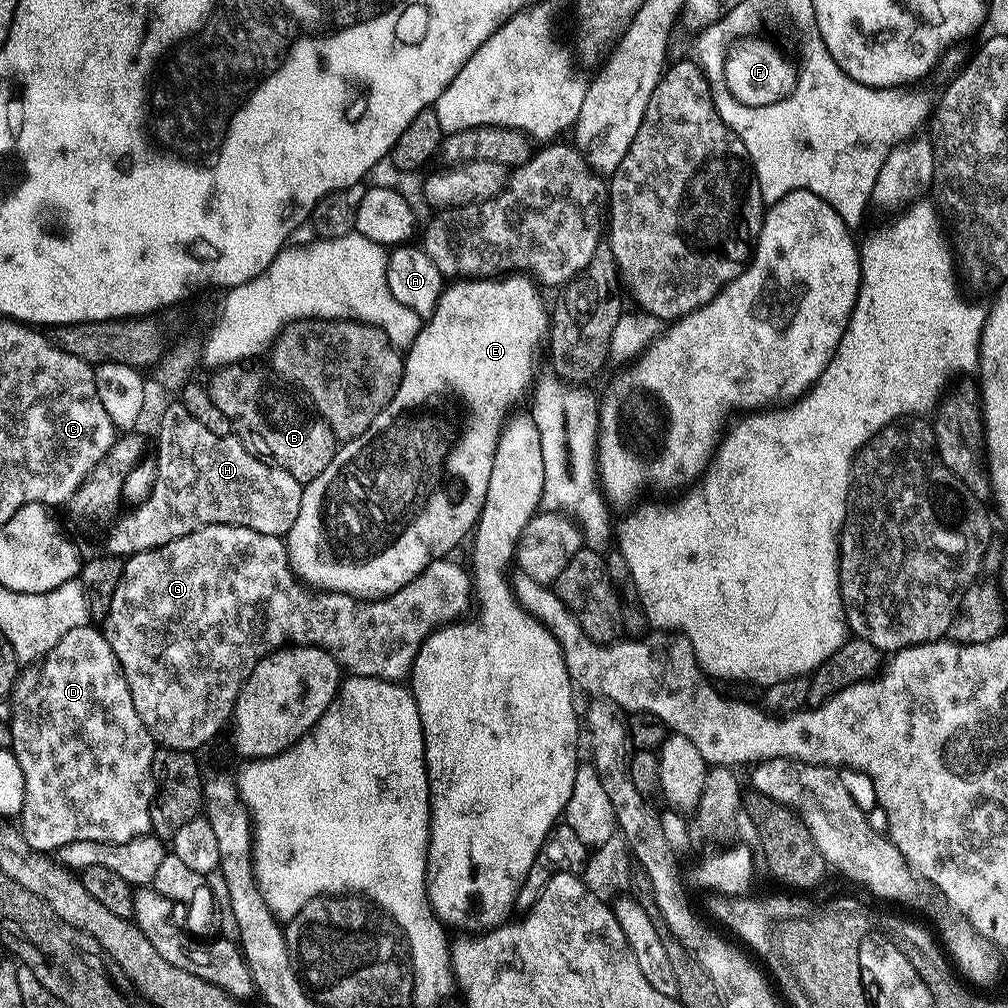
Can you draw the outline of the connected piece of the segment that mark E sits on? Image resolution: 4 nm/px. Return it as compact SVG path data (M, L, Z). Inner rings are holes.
M508 276L505 278L489 278L487 280L468 280L467 282L452 282L445 287L440 295L438 306L434 314L423 321L418 338L407 349L404 356L404 373L400 379L398 390L394 398L376 415L374 430L354 436L351 440L343 441L337 447L334 458L322 474L304 484L302 506L298 510L298 518L294 526L288 531L286 540L302 551L308 552L312 559L312 572L316 576L328 576L328 582L333 593L347 593L361 597L361 592L369 592L372 598L389 596L391 592L402 590L426 566L434 560L443 560L449 555L451 548L456 548L464 539L469 539L473 531L472 519L478 515L478 510L484 508L483 487L488 483L490 457L496 452L496 443L500 437L500 429L505 423L505 413L502 410L511 409L512 403L508 400L508 392L516 388L524 388L524 380L528 380L528 348L532 348L532 340L536 340L536 322L542 319L542 313L536 309L532 299L536 296L537 285L524 276Z

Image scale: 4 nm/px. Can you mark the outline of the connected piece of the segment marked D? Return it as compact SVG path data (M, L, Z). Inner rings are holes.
M95 626L70 630L41 660L25 668L10 693L10 751L18 758L24 775L24 805L18 828L25 844L34 852L52 854L70 842L102 840L121 844L149 835L150 806L156 793L152 759L157 745L142 718L138 718L138 710L134 710L130 686L103 631Z

